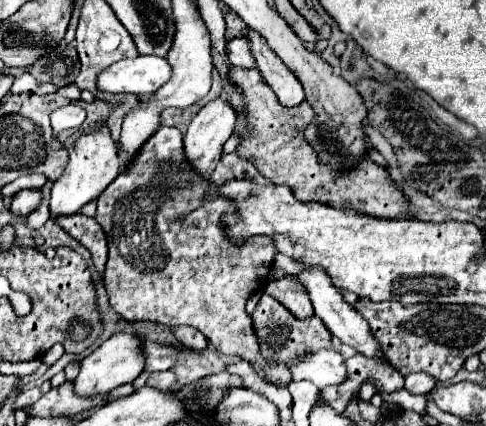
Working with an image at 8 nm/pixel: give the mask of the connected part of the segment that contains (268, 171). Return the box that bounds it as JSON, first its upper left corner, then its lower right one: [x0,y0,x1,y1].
[230,68,406,218]

